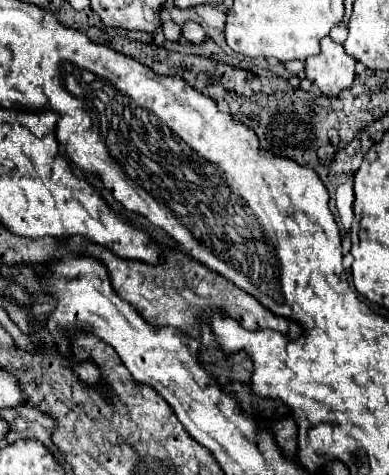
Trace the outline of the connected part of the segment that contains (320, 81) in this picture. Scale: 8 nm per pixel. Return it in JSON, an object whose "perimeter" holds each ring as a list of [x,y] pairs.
{"perimeter":[[[325,36],[321,40],[321,54],[305,60],[305,74],[325,96],[335,98],[353,84],[355,62],[355,58],[345,54],[341,44]]]}

